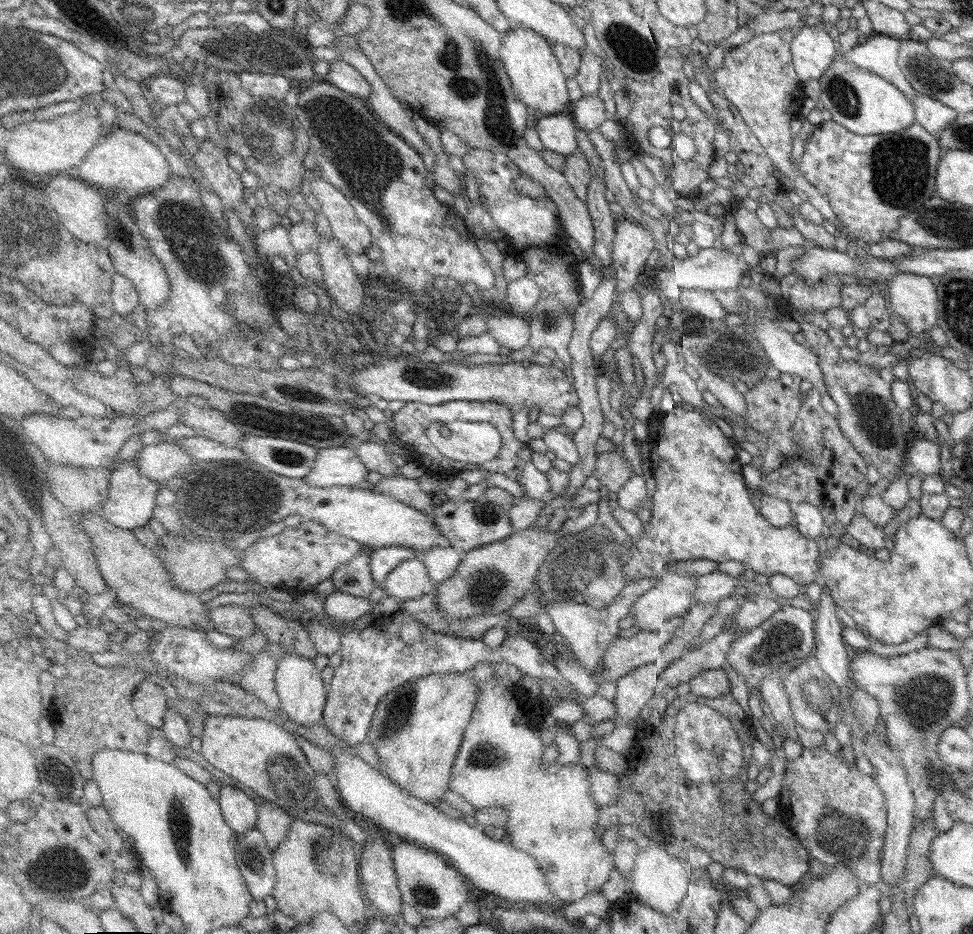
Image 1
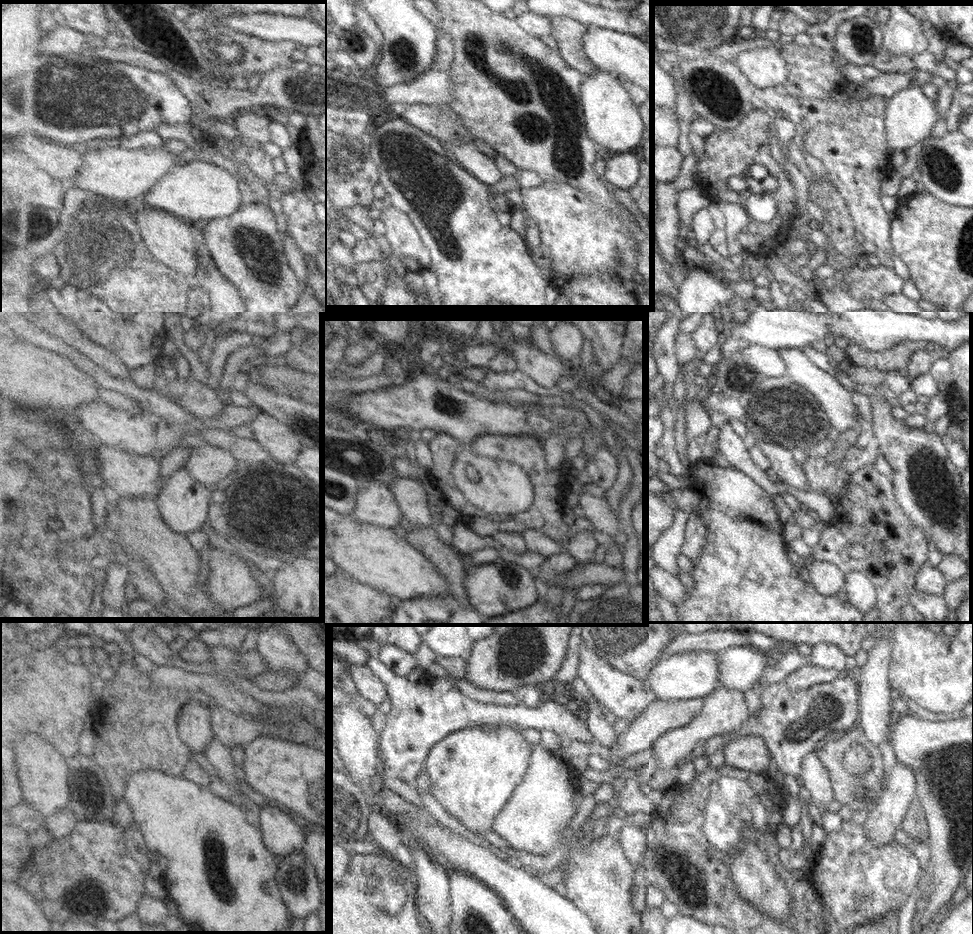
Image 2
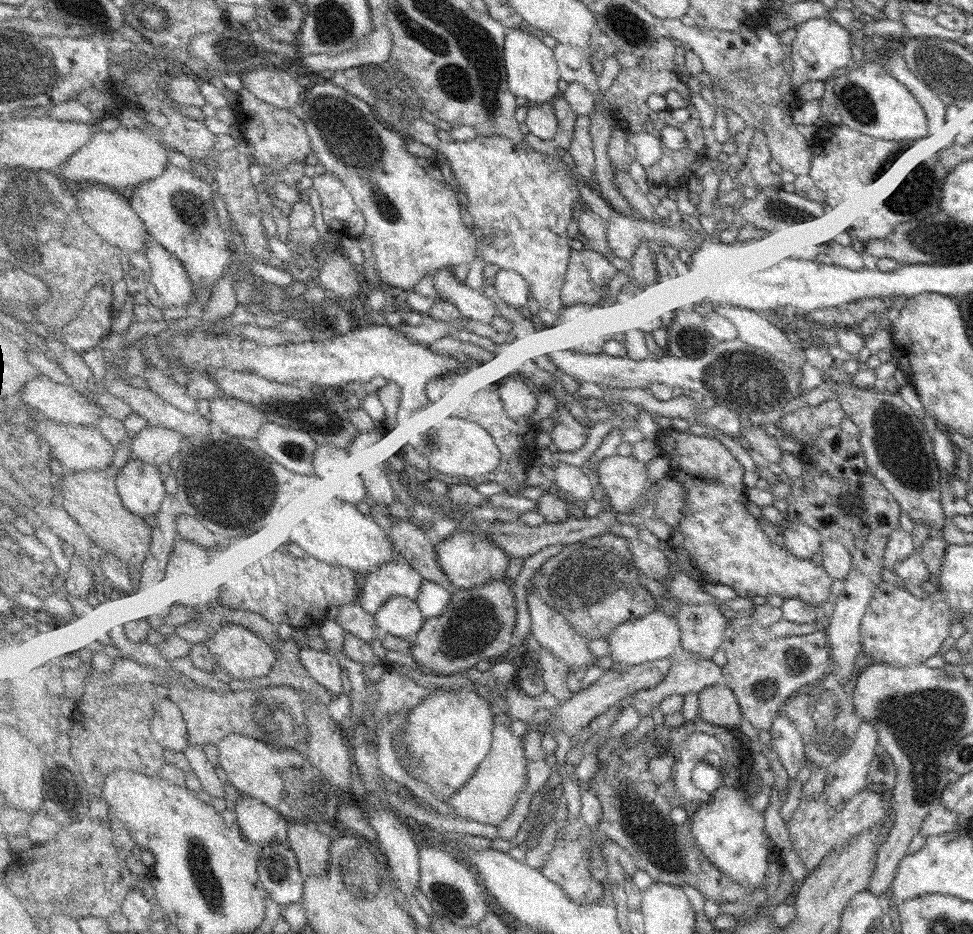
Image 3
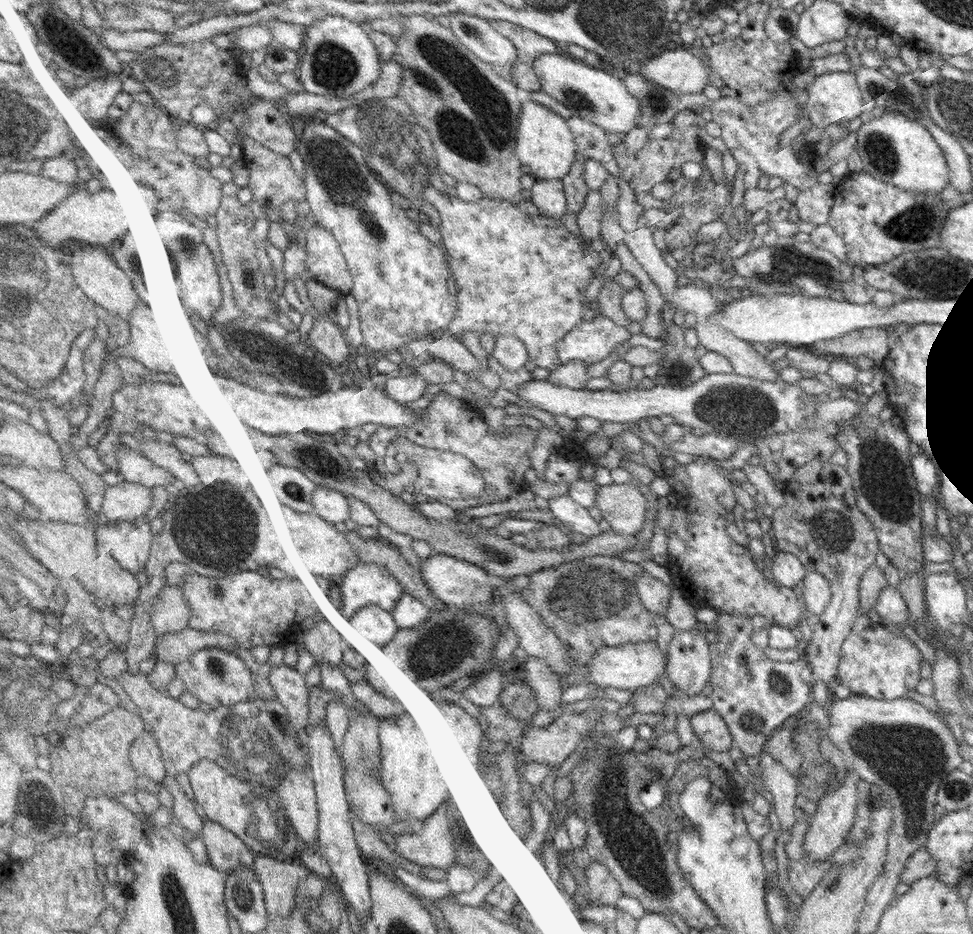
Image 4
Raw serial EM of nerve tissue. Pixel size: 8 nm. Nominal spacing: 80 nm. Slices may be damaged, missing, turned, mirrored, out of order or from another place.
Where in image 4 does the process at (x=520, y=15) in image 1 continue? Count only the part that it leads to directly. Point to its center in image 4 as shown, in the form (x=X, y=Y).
(x=592, y=94)

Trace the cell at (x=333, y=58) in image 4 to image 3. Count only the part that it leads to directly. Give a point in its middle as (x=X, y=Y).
(x=338, y=17)

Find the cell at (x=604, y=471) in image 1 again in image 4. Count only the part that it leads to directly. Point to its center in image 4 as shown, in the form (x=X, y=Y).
(x=624, y=506)

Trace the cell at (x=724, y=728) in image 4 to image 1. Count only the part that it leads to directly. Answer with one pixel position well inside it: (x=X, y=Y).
(x=712, y=684)

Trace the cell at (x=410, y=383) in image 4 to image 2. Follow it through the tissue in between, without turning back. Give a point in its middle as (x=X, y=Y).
(x=501, y=383)

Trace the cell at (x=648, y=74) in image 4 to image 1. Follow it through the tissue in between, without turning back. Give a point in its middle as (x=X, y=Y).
(x=681, y=4)

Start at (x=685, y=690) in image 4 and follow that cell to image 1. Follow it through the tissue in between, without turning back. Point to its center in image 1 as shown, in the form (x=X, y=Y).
(x=712, y=588)

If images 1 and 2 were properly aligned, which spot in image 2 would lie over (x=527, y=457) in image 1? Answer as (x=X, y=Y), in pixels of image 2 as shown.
(x=551, y=510)

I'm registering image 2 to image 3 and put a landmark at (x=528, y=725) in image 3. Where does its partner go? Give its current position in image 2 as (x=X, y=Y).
(x=569, y=756)

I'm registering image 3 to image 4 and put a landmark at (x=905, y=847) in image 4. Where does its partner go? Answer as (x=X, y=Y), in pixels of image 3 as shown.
(x=916, y=808)

